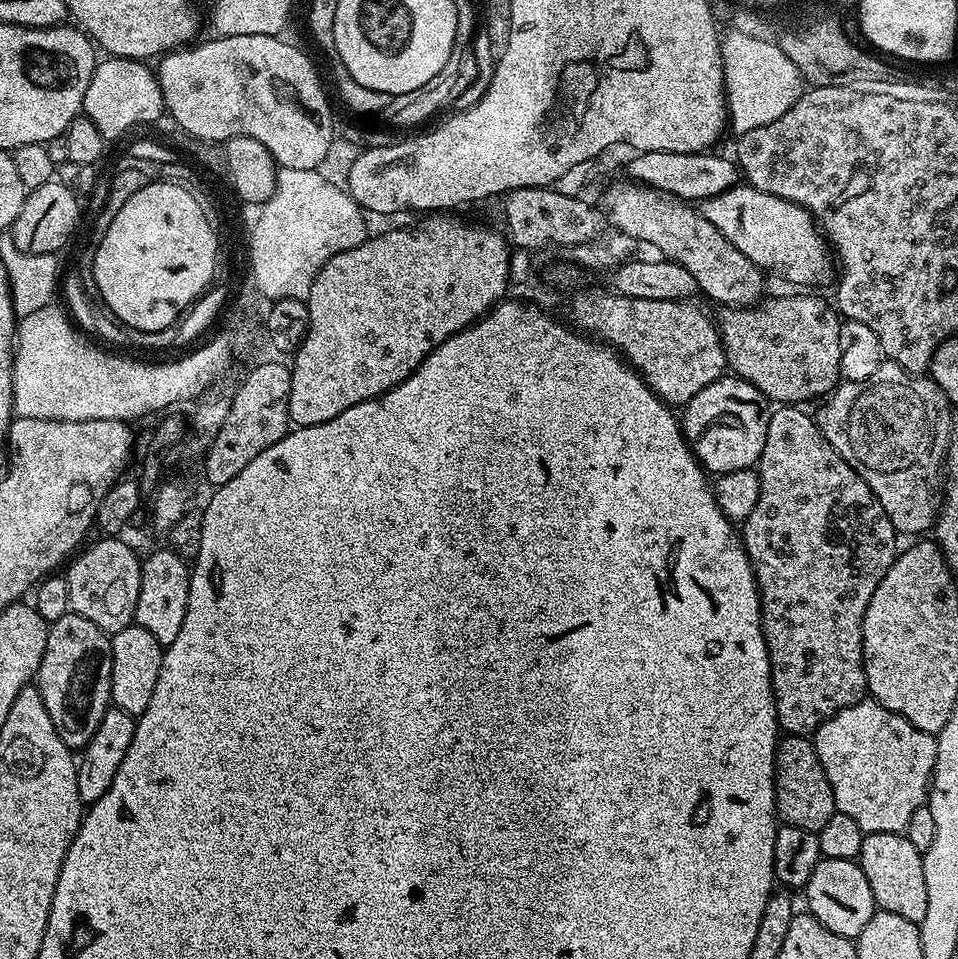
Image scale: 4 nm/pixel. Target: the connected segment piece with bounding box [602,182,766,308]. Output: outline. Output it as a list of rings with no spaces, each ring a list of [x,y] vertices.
[[[623,183],[612,184],[604,192],[602,211],[613,229],[628,234],[641,245],[657,248],[663,259],[686,266],[688,273],[696,279],[697,289],[717,300],[717,305],[751,306],[765,295],[765,273],[740,253],[689,201],[647,188],[645,184]]]

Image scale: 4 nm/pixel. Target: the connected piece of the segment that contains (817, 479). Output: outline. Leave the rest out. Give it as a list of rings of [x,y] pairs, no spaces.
[[[780,406],[770,418],[766,446],[758,461],[760,493],[754,510],[742,522],[744,549],[756,575],[760,591],[760,621],[772,667],[772,689],[776,699],[776,723],[781,733],[808,736],[815,733],[838,710],[865,699],[868,683],[864,673],[862,618],[878,582],[898,555],[896,527],[890,522],[880,499],[826,442],[822,430],[800,406]]]

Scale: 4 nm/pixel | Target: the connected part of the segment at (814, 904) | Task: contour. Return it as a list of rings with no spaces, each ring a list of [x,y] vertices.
[[[822,858],[818,866],[814,866],[814,874],[810,874],[810,882],[806,885],[808,892],[807,911],[822,926],[834,930],[834,934],[855,938],[870,922],[870,918],[878,910],[874,902],[874,894],[870,894],[870,882],[866,882],[866,874],[862,874],[856,860]]]

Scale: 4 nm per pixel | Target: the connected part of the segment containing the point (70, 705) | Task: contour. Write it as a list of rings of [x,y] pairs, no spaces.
[[[74,611],[51,621],[34,687],[42,694],[42,702],[46,702],[46,714],[50,714],[54,730],[58,730],[58,738],[62,738],[68,748],[83,750],[90,738],[94,738],[94,730],[98,730],[98,722],[102,722],[102,714],[106,714],[112,699],[109,633]]]

